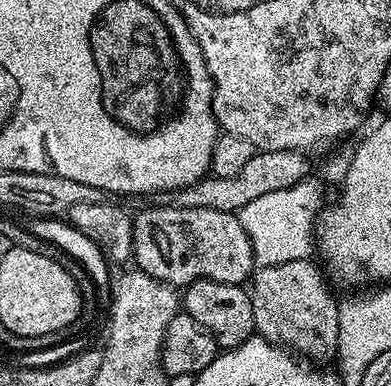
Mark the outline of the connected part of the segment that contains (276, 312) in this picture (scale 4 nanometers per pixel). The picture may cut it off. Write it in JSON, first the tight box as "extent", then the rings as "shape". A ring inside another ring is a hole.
{"extent":[249,258,339,360],"shape":[[[302,258],[256,269],[249,282],[255,334],[311,360],[334,359],[339,348],[339,302],[327,291],[328,279],[313,263]]]}

